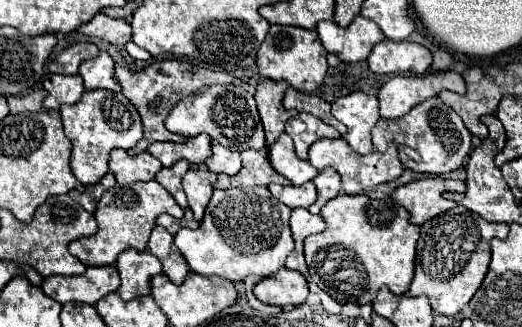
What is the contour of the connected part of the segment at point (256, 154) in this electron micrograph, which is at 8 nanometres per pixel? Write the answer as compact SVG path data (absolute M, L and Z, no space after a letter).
M267 149L261 151L243 151L241 153L243 159L243 167L237 175L231 177L231 187L249 187L249 185L271 185L271 183L279 183L279 185L289 185L289 181L275 173L271 169L271 163L267 159Z

